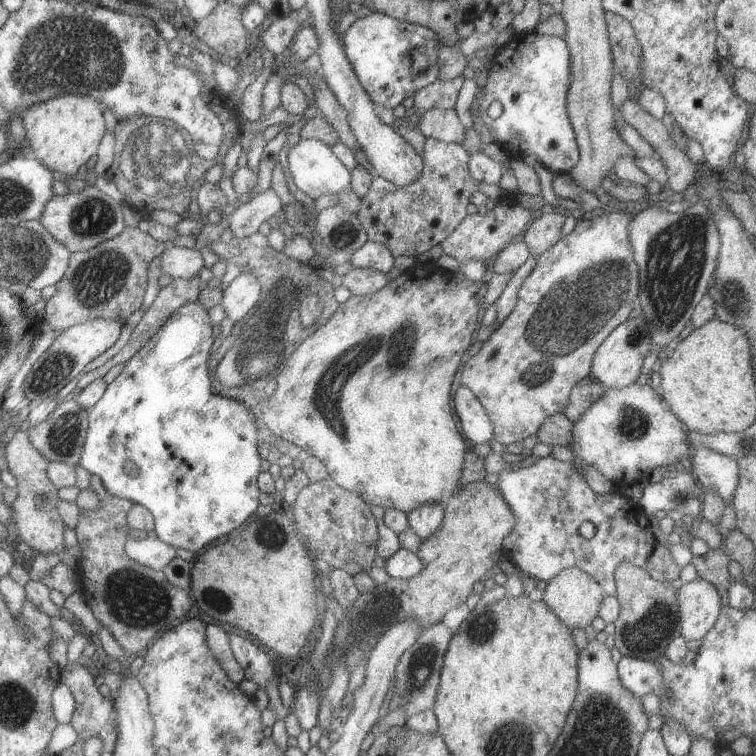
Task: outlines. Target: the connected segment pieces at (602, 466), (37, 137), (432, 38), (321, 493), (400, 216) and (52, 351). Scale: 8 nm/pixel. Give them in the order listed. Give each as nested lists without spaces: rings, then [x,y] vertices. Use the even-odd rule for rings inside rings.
[[[633,383],[626,389],[609,389],[580,416],[577,422],[573,423],[569,446],[572,447],[575,457],[571,463],[582,474],[584,473],[579,464],[581,462],[594,466],[614,483],[624,482],[626,486],[630,486],[630,484],[651,478],[651,473],[655,468],[666,468],[670,463],[679,466],[682,458],[691,457],[692,447],[688,440],[689,436],[687,427],[672,413],[658,390],[650,388],[647,384],[640,386]]]
[[[65,95],[26,111],[23,118],[36,157],[61,178],[83,176],[85,166],[97,155],[108,134],[104,106],[90,96]]]
[[[374,11],[369,16],[358,18],[343,34],[343,38],[346,53],[353,63],[357,78],[375,106],[394,109],[405,98],[414,96],[439,78],[437,49],[444,44],[437,33],[425,27],[398,21],[389,15]],[[415,49],[419,49],[428,58],[429,63],[425,73],[417,75],[409,73],[405,66],[405,59],[408,59],[408,54]]]
[[[333,477],[308,486],[291,512],[314,559],[323,559],[331,567],[343,569],[352,576],[375,566],[379,522],[358,494],[341,486]]]
[[[428,138],[424,146],[423,174],[417,181],[396,187],[383,177],[374,175],[369,192],[360,198],[358,219],[369,241],[389,248],[393,256],[420,256],[440,245],[468,215],[470,197],[479,184],[469,174],[468,150],[460,144],[444,143]]]
[[[99,319],[60,332],[54,344],[39,358],[33,366],[34,370],[27,376],[24,386],[27,399],[36,404],[58,396],[62,388],[76,380],[96,358],[118,344],[122,336],[122,327],[120,321]]]

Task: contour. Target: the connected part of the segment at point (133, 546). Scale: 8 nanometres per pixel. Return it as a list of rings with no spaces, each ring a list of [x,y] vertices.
[[[148,537],[145,540],[130,538],[127,550],[137,562],[160,571],[165,570],[178,557],[178,550],[161,537]]]

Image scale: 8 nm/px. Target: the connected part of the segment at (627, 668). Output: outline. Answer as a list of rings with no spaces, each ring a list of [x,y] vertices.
[[[622,657],[617,665],[619,678],[626,689],[640,697],[647,693],[663,695],[661,671],[654,661]]]

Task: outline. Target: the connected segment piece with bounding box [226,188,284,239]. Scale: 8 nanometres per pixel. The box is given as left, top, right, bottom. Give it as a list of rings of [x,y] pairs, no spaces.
[[[270,188],[269,191],[256,195],[250,204],[241,205],[227,218],[227,226],[235,239],[252,236],[259,231],[260,225],[284,210],[282,196]]]

